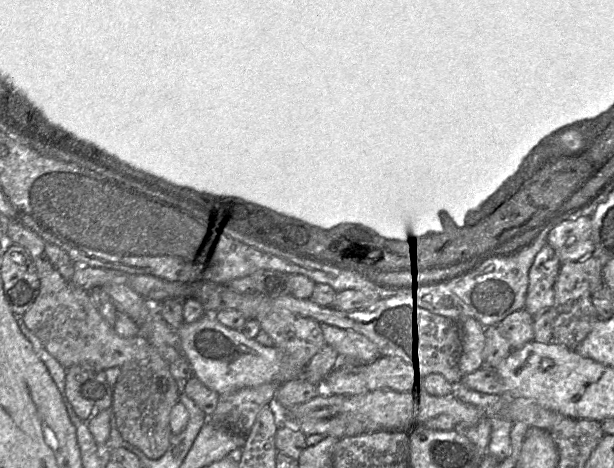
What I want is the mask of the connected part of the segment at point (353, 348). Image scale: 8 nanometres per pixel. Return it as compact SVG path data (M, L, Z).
M321 324L321 329L325 344L333 347L338 353L336 366L367 364L376 360L380 356L377 347L360 333L340 329L326 324Z

